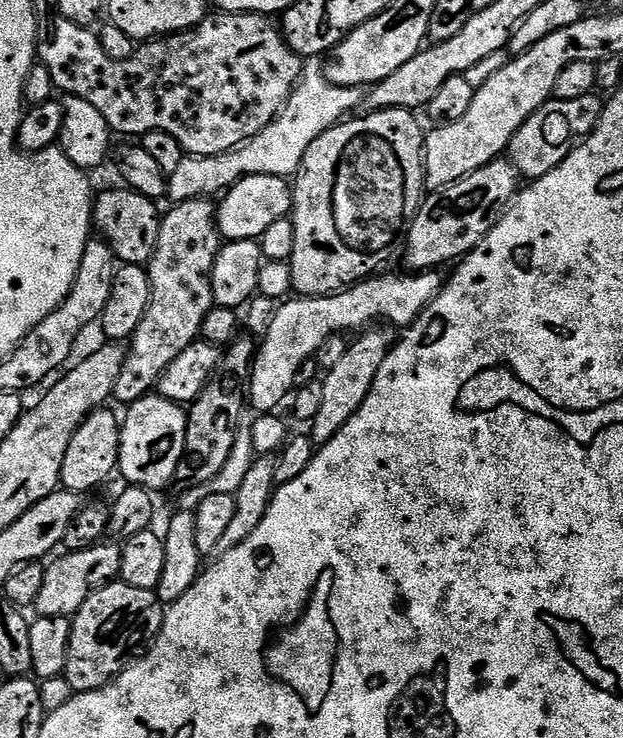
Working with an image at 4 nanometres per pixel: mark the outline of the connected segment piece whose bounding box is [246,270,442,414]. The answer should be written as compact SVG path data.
M436 270L407 274L408 276L376 274L353 284L350 290L334 292L331 296L306 296L281 303L272 316L268 333L259 341L258 351L252 362L252 375L246 385L246 396L251 407L253 404L260 414L275 413L278 409L276 407L284 399L284 403L289 399L298 368L307 359L315 357L316 351L331 336L367 329L378 319L392 326L412 324L418 319L422 309L439 294L442 287L440 274Z

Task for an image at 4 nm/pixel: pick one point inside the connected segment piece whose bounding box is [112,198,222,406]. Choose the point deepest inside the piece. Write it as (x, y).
(180, 273)

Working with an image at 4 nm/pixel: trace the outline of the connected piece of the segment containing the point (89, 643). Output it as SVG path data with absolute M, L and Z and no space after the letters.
M113 582L90 594L71 617L70 646L66 654L64 677L73 693L89 692L106 686L134 660L145 656L164 621L165 605L155 592L138 590L123 582Z

